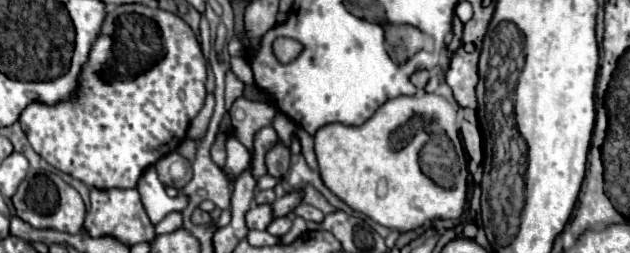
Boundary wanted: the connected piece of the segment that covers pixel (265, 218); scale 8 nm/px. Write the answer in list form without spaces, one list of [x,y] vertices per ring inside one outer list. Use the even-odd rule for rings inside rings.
[[[266,203],[266,205],[254,205],[248,215],[246,215],[246,225],[248,229],[266,229],[270,225],[270,221],[274,219],[272,215],[272,207]]]

